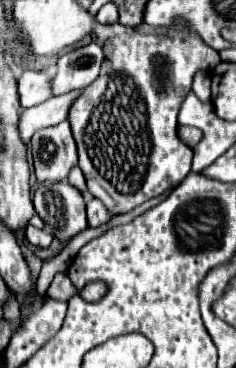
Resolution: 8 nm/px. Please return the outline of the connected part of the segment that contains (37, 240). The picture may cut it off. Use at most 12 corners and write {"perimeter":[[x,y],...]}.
{"perimeter":[[26,228],[32,246],[48,248],[54,240],[50,230]]}

